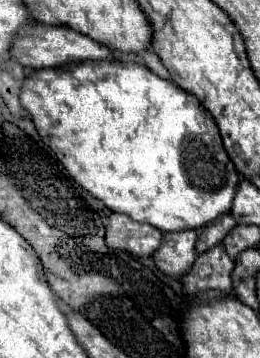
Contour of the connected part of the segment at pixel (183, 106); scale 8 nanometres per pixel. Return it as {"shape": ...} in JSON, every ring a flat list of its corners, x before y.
{"shape":[[112,60,112,62,82,62,80,66,62,66,62,68,56,68,56,70,32,70,24,78,22,92,20,92,20,102,28,110,32,122,34,122,38,134,40,134,40,138,58,156,58,160,64,164,64,168,68,170,68,174,84,190,88,190,94,198,102,200,112,212,128,214,132,220,150,224,150,226,154,226,154,228,158,228,162,232,196,230,196,228,202,228,206,224,212,224,224,212,230,212,232,198,234,198,234,192,236,192,236,184,240,180,240,174,236,172,234,164,226,156,226,150,222,146,222,138,220,138,220,132,218,132,218,126,216,126,212,114,200,104,200,100,194,94,182,90,180,86,176,86,170,80,160,78,158,74,154,74,152,70,148,70,146,66,136,64,136,62]]}

